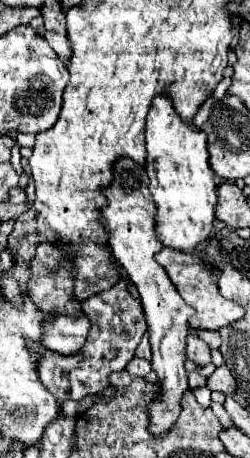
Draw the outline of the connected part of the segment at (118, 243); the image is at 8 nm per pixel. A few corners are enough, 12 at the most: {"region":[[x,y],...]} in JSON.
{"region":[[117,159],[99,211],[109,247],[141,293],[163,401],[151,433],[179,415],[187,319],[195,313],[153,259],[147,171]]}

